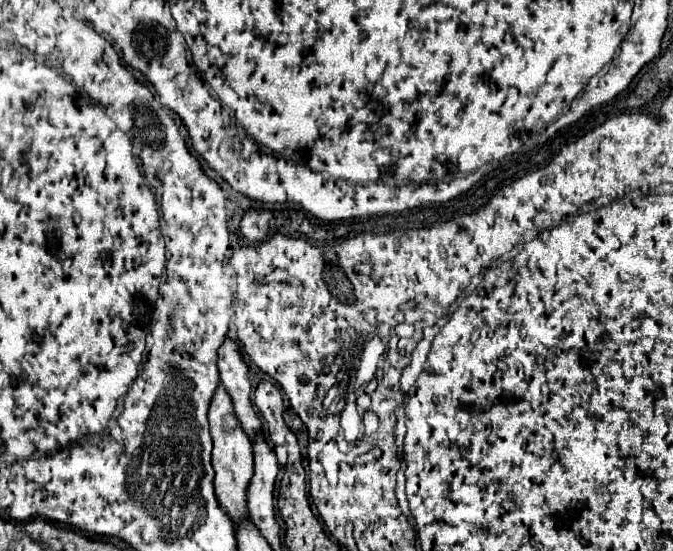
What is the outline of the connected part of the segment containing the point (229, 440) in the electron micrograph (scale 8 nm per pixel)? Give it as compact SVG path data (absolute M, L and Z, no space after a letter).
M219 386L213 396L213 404L209 408L209 424L211 424L211 438L213 438L215 496L219 506L229 514L233 526L237 528L241 520L245 520L249 514L247 502L245 502L245 490L249 488L249 482L253 478L253 448L249 438L241 430L241 424L233 410L233 402L223 386Z

